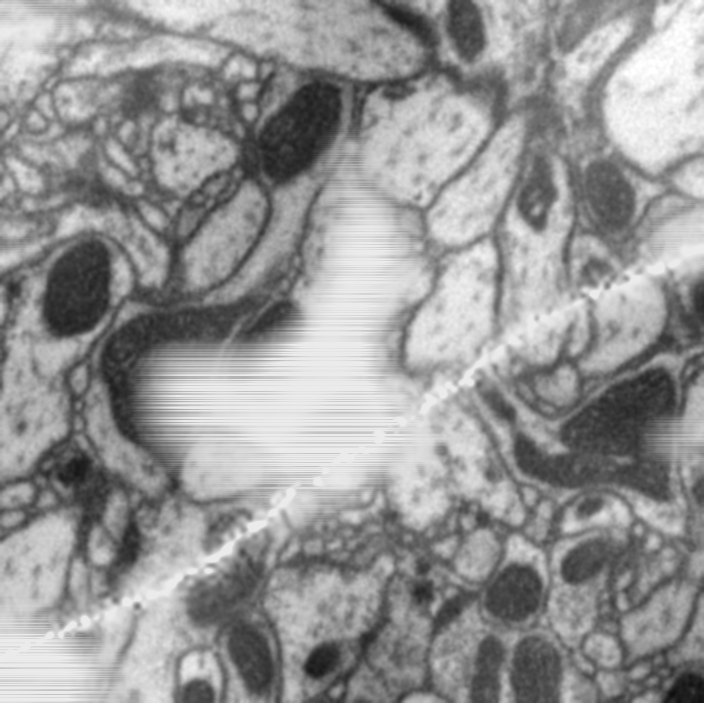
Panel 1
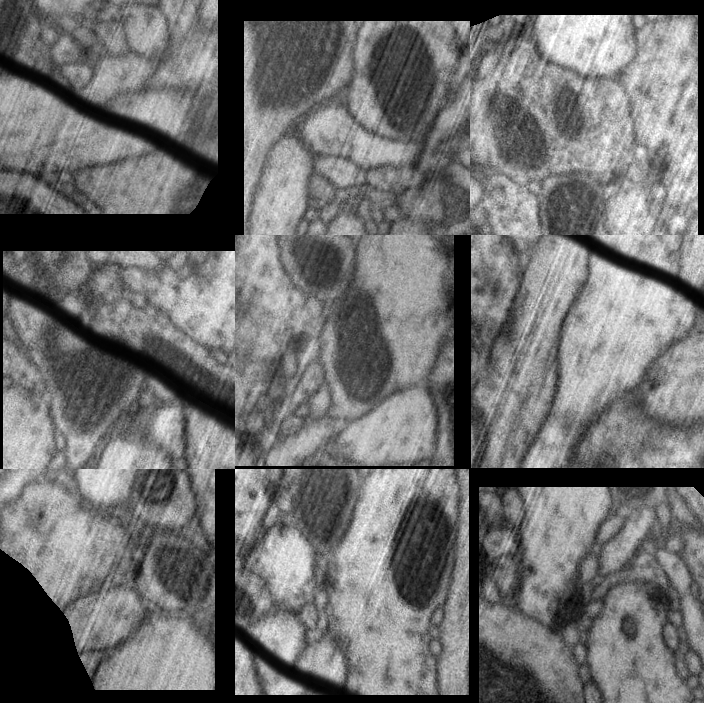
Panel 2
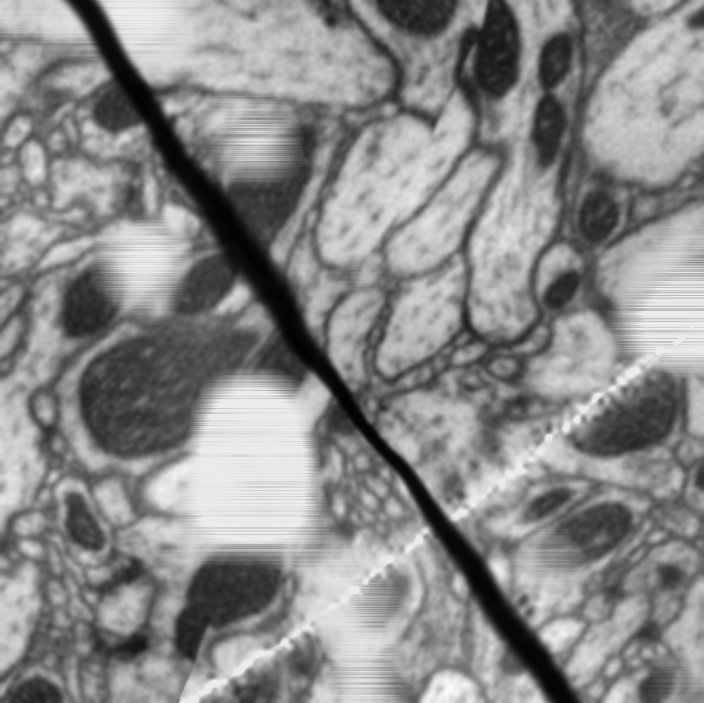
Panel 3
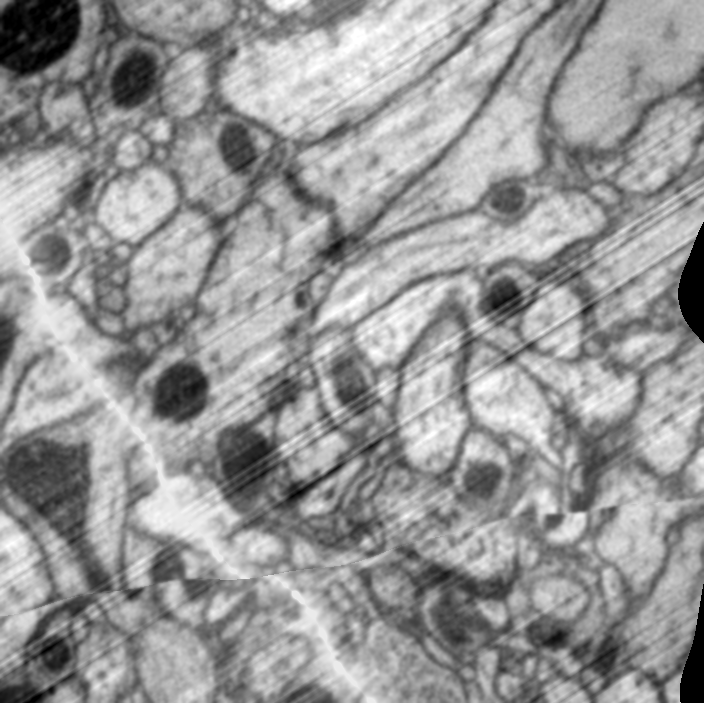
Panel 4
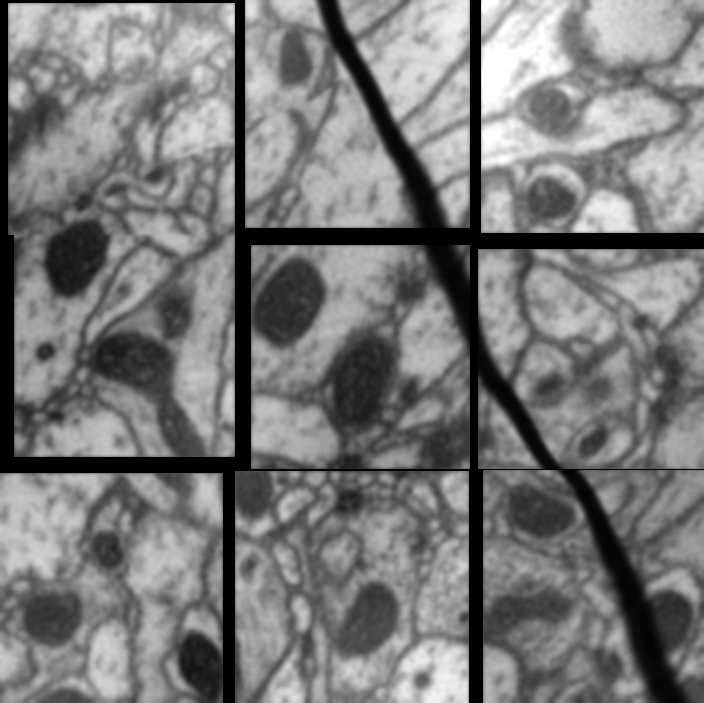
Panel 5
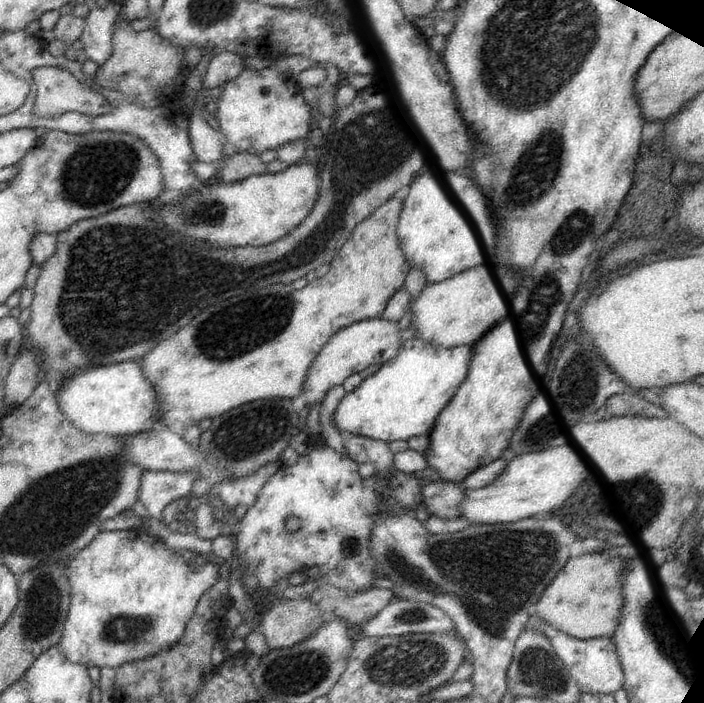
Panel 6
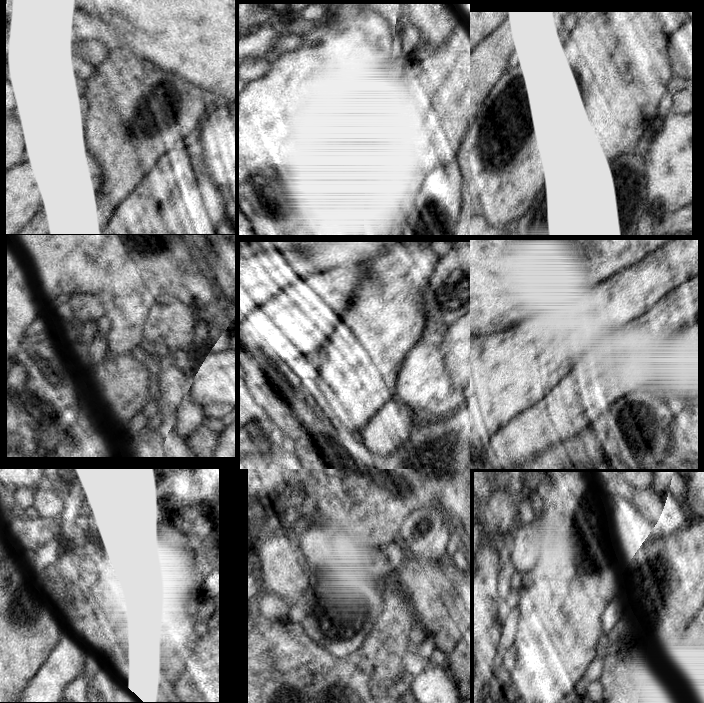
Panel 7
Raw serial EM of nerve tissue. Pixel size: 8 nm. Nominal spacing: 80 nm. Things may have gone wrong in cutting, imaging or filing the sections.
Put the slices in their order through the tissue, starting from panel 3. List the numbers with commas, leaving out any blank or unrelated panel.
3, 6, 1, 2, 7, 5, 4

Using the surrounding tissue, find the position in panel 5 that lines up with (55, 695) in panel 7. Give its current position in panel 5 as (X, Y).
(306, 677)

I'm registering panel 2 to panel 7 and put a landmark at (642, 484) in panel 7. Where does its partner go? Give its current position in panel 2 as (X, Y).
(352, 183)

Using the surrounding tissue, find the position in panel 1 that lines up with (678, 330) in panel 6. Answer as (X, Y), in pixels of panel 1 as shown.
(671, 109)

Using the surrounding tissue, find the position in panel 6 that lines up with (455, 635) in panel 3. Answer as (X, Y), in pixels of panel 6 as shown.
(191, 695)

